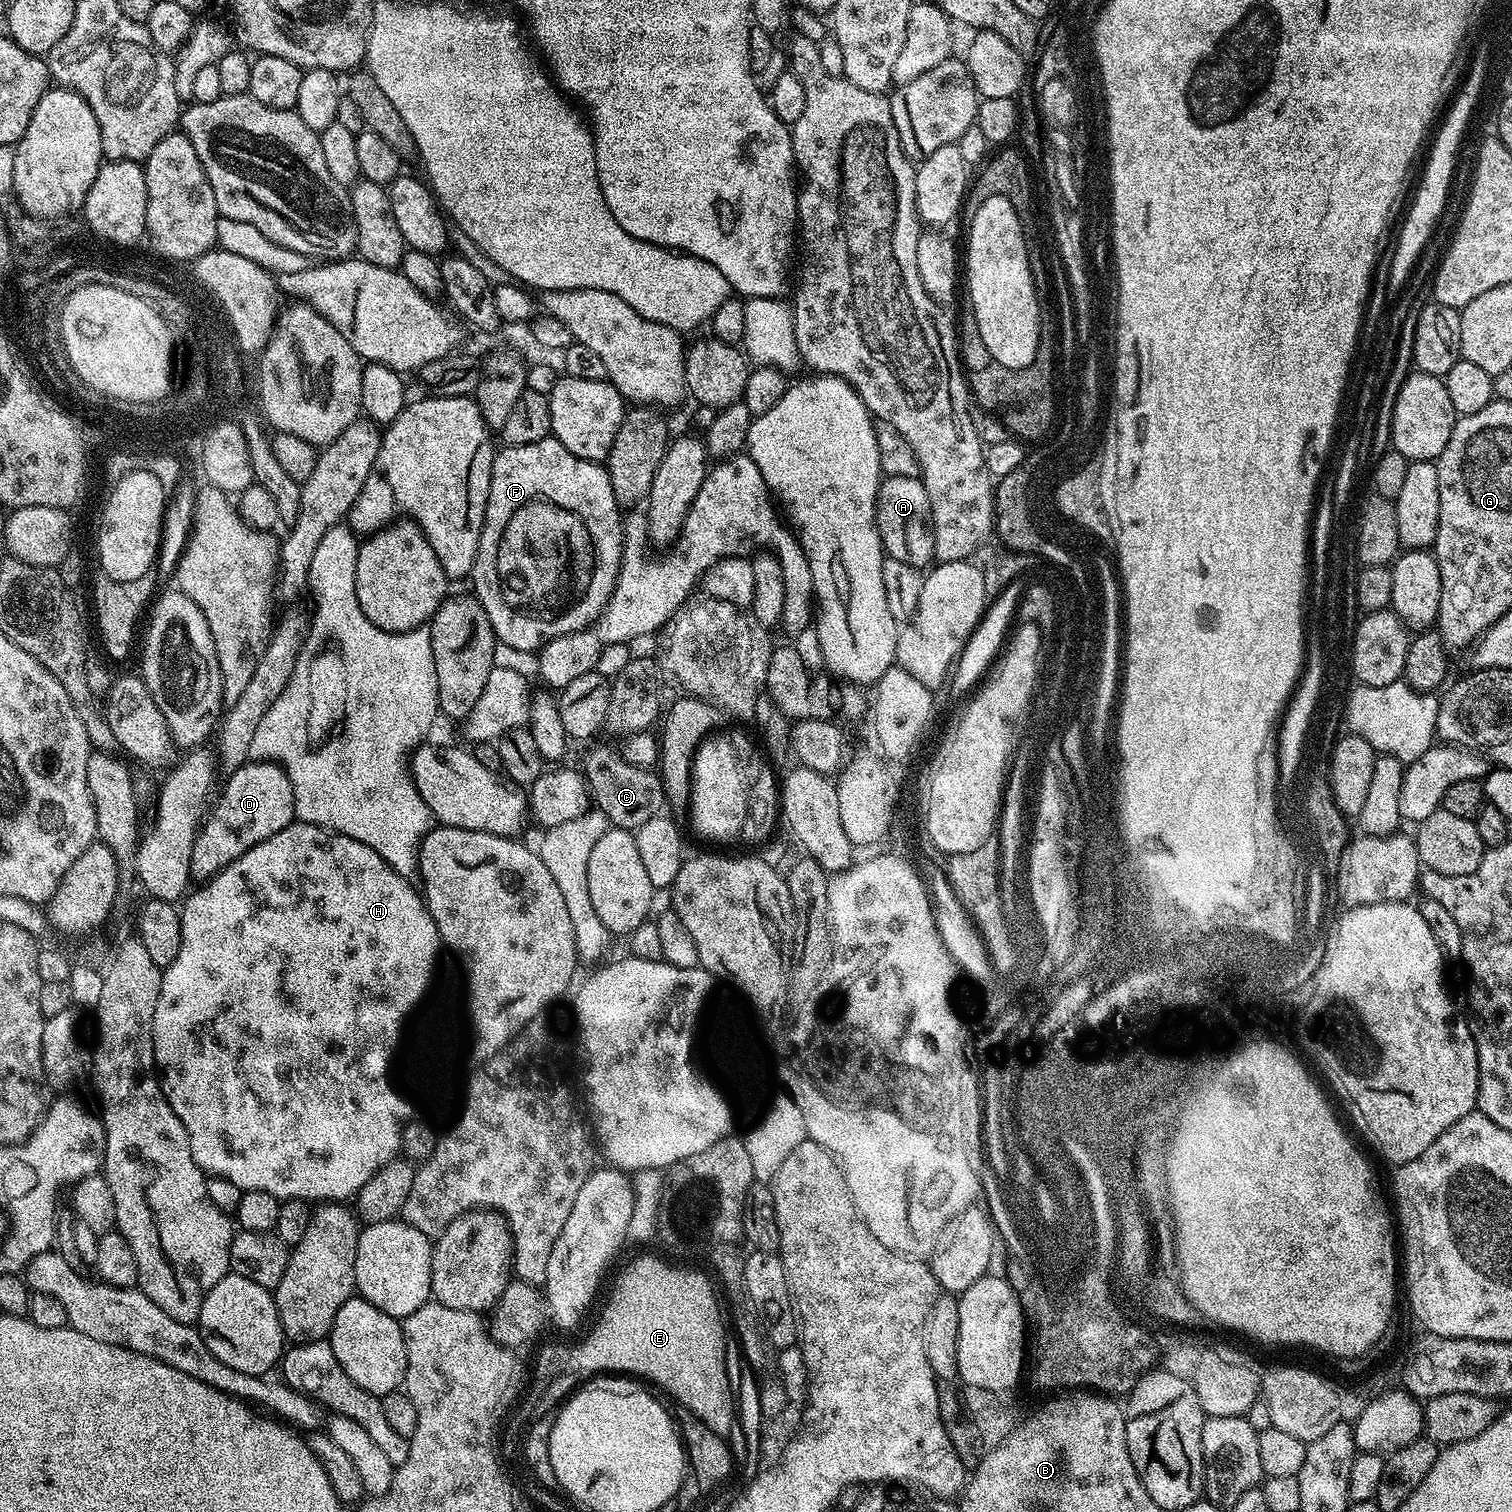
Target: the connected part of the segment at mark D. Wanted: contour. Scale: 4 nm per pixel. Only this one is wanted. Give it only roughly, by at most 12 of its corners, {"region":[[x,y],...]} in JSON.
{"region":[[252,758],[227,773],[190,874],[218,875],[293,823],[290,778]]}

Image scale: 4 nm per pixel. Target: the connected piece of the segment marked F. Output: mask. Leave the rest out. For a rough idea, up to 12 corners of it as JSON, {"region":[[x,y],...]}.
{"region":[[504,446],[471,591],[532,652],[605,615],[624,554],[607,467]]}

